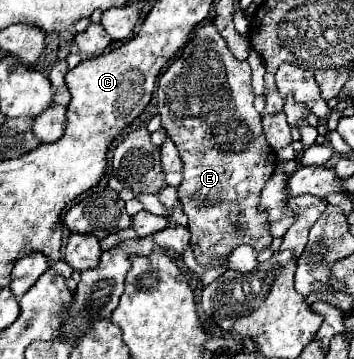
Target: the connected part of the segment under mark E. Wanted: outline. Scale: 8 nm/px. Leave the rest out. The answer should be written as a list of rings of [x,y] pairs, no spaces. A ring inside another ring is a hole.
[[[214,23],[198,27],[194,37],[182,49],[180,57],[160,77],[156,99],[162,117],[162,127],[168,131],[168,137],[178,147],[180,157],[184,161],[184,183],[178,187],[178,193],[184,205],[184,213],[190,219],[188,231],[192,251],[196,255],[196,261],[206,269],[202,281],[204,285],[208,285],[226,271],[228,255],[238,245],[250,245],[256,249],[256,253],[270,247],[274,237],[270,235],[268,215],[258,211],[258,203],[264,183],[276,169],[276,153],[268,145],[262,133],[260,113],[254,109],[250,65],[248,61],[238,61],[230,53],[224,37],[218,33]],[[214,257],[222,257],[222,263],[214,265]]]

